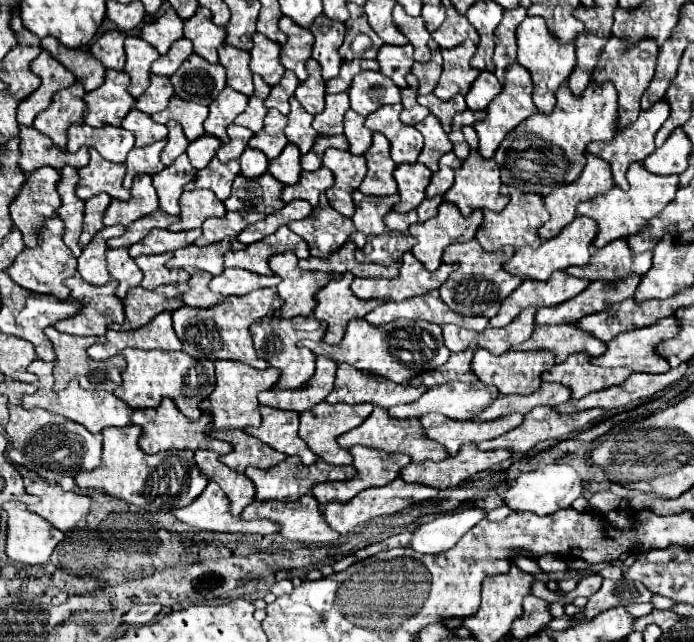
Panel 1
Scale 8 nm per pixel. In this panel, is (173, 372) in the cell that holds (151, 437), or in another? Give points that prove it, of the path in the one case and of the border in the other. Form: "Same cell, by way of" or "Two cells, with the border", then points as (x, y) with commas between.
Two cells, with the border (133, 410), (157, 407), (162, 402), (162, 399), (170, 398), (188, 419), (197, 421), (200, 417)

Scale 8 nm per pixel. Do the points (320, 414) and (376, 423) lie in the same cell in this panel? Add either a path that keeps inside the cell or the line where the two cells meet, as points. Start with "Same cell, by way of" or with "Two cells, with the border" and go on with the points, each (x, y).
Two cells, with the border (350, 450), (344, 449), (338, 443), (338, 437), (359, 427), (373, 413), (374, 404)

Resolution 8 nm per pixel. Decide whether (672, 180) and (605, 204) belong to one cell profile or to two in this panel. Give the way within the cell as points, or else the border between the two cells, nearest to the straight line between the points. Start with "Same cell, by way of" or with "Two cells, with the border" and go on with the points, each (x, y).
Same cell, by way of (651, 185), (631, 210)

